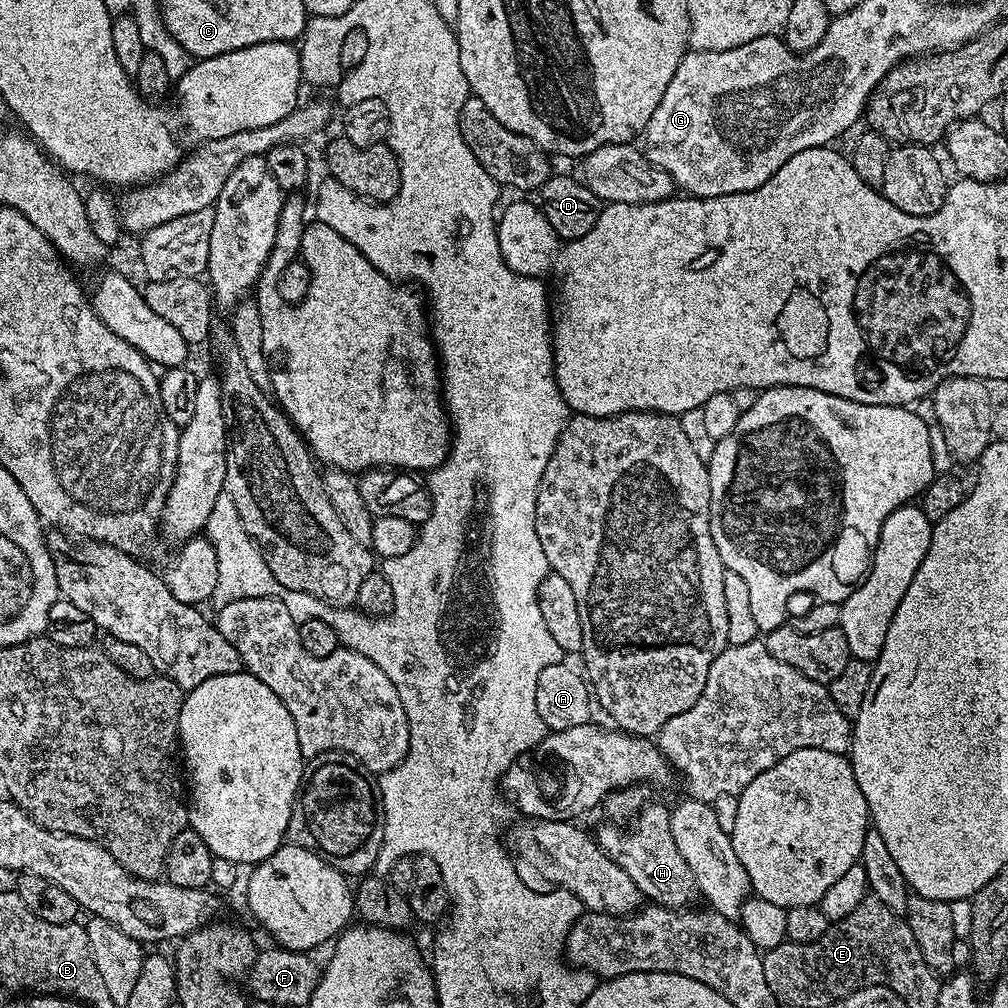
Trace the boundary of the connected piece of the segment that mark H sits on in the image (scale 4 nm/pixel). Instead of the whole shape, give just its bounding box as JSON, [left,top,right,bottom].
[594,802,697,910]

